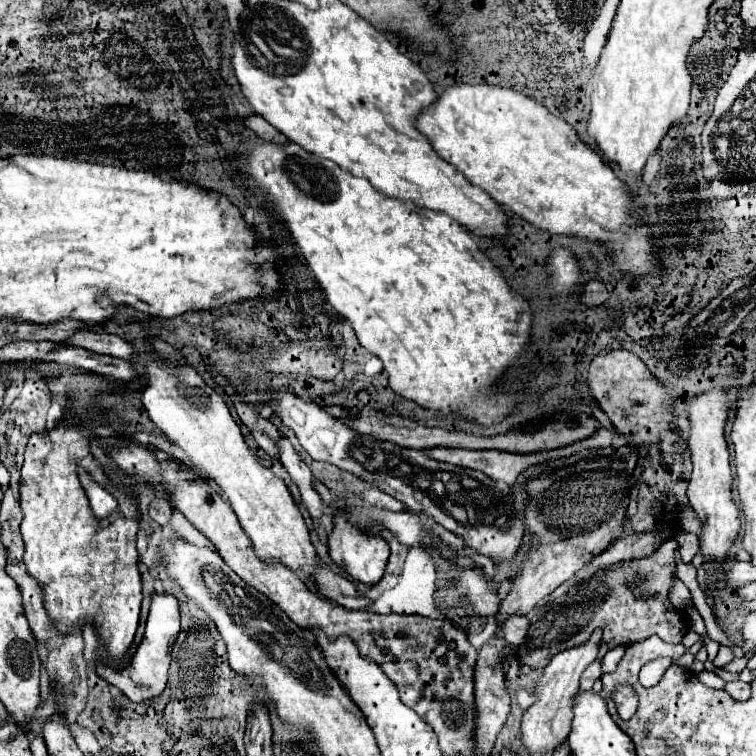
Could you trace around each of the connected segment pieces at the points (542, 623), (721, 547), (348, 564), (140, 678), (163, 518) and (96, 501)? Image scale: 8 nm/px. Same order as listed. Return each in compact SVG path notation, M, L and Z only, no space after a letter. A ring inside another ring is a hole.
M666 539L654 555L622 561L622 565L616 567L598 569L592 579L572 585L566 593L548 599L548 609L540 611L540 617L532 619L528 629L534 669L546 667L554 653L582 645L594 629L602 629L602 641L608 649L638 643L652 635L658 635L666 643L682 643L682 637L688 631L688 617L668 599L668 593L676 581L676 549L676 539Z
M712 389L700 397L694 397L690 401L690 421L692 421L692 431L688 437L688 445L692 451L692 479L688 483L688 499L692 509L696 511L698 519L702 521L702 533L700 533L700 553L704 561L710 563L724 563L730 547L734 545L738 531L742 527L740 511L738 505L732 499L732 471L730 471L730 453L726 447L724 439L724 425L728 419L728 401L732 399L730 391L720 391Z
M338 515L334 519L334 529L328 537L328 545L330 545L330 557L332 561L342 567L354 581L366 583L366 585L376 585L386 569L388 563L388 555L390 555L390 547L386 543L386 539L376 537L372 533L368 533L366 529L360 529L352 523L348 523L342 515Z
M154 593L152 603L150 603L148 621L146 621L146 631L144 631L144 637L142 637L136 653L132 655L132 661L122 669L114 669L114 679L108 679L108 665L104 665L104 663L96 663L96 673L102 679L106 679L110 685L116 685L134 703L158 697L166 687L168 667L170 667L170 647L174 645L178 631L180 631L180 613L178 613L176 597L168 595L168 593L164 593L164 595Z
M152 499L150 503L150 517L158 523L158 525L166 525L170 521L170 515L172 515L172 505L166 501L166 499Z
M80 471L80 481L82 481L84 489L86 489L86 495L88 495L88 499L90 499L90 507L92 507L92 511L94 511L94 515L96 515L98 519L108 517L108 515L116 509L118 501L116 501L104 487L100 487L98 483L94 483L84 471Z

